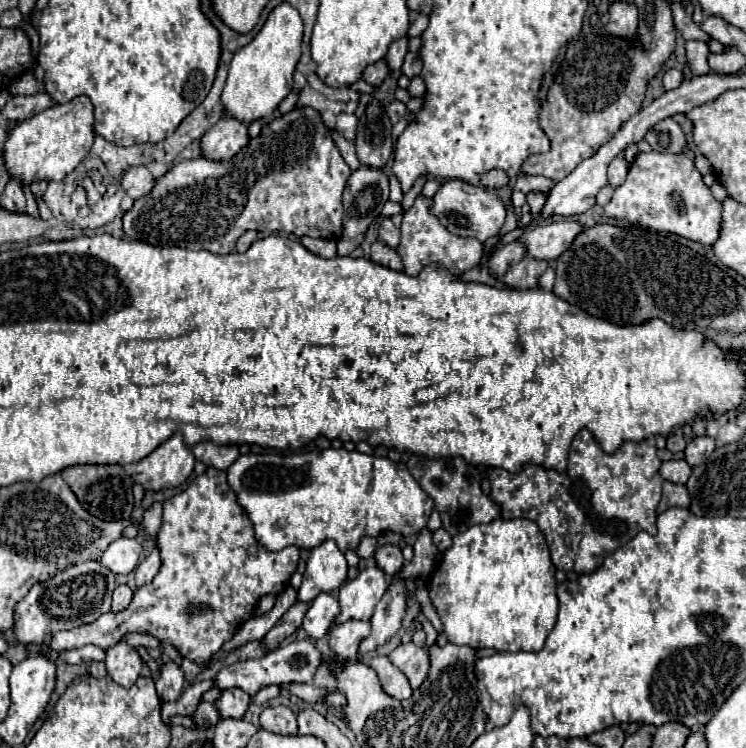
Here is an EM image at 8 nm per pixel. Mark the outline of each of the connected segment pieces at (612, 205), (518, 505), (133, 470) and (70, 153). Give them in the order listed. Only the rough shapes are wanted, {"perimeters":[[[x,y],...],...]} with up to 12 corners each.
{"perimeters":[[[639,152],[603,210],[703,246],[721,202],[685,154]],[[583,428],[567,472],[491,468],[503,518],[589,574],[657,534],[653,442],[605,454]],[[175,432],[139,462],[125,464],[145,490],[183,484],[195,456]],[[79,96],[19,122],[9,176],[61,182],[91,150],[93,106]]]}

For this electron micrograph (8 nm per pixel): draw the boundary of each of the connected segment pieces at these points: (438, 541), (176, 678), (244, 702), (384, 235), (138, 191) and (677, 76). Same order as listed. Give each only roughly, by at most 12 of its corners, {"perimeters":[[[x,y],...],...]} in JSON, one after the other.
{"perimeters":[[[445,528],[435,530],[433,544],[439,550],[451,546],[451,534]],[[177,664],[163,666],[157,694],[163,703],[177,700],[183,672]],[[241,688],[221,692],[215,708],[221,718],[243,718],[249,694]],[[383,218],[379,238],[391,248],[399,246],[399,230]],[[131,166],[121,186],[135,200],[149,194],[153,176],[145,166]],[[667,70],[663,76],[665,90],[675,90],[683,82],[679,70]]]}

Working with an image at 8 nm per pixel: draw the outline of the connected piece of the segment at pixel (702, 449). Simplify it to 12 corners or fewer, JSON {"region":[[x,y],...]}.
{"region":[[709,436],[691,440],[685,462],[693,468],[711,456],[717,444]]}

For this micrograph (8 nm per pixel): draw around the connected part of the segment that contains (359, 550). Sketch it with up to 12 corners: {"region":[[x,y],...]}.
{"region":[[361,538],[355,554],[369,558],[375,552],[375,538]]}

